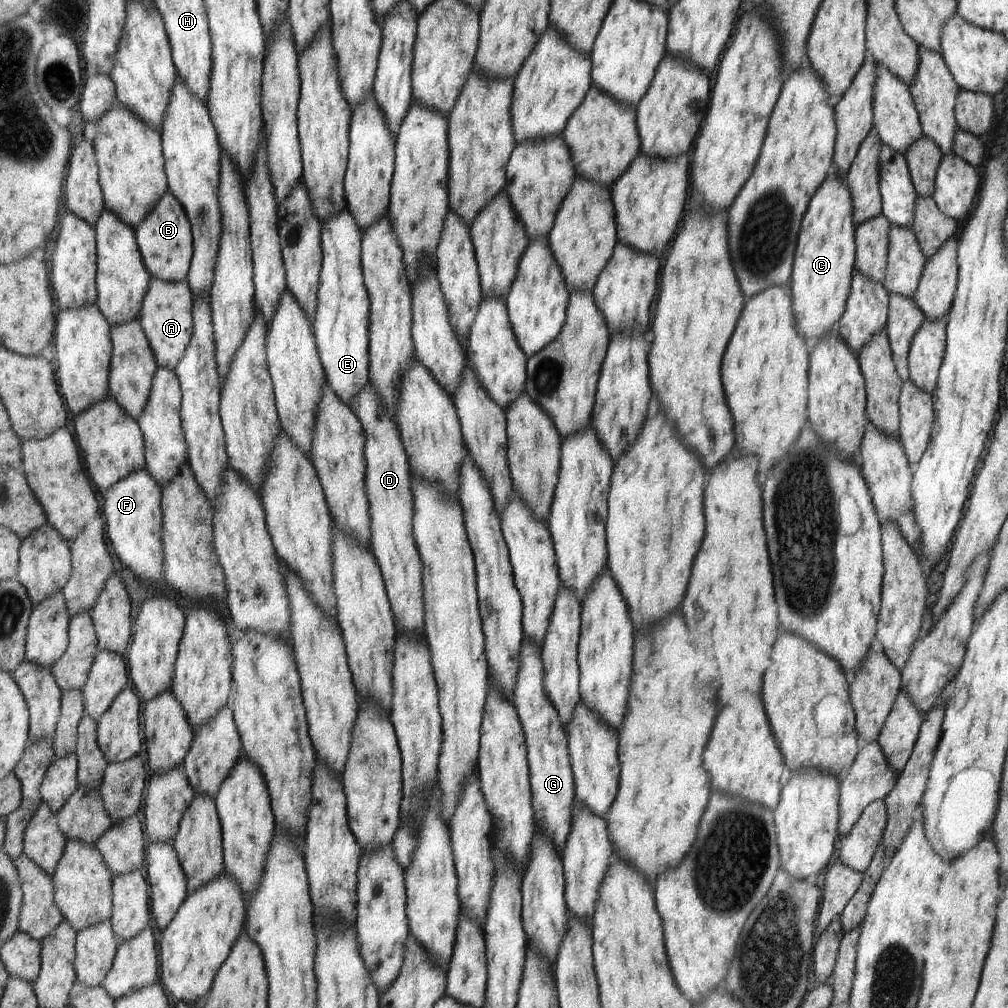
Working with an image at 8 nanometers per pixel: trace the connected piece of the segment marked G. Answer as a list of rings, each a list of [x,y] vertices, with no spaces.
[[[524,637],[521,652],[519,652],[519,674],[517,674],[517,688],[515,688],[514,704],[519,712],[525,730],[528,758],[530,766],[530,780],[534,795],[535,819],[547,836],[553,838],[555,850],[563,855],[567,846],[567,838],[573,826],[573,806],[575,806],[576,785],[574,771],[568,745],[568,731],[561,722],[557,706],[545,694],[545,666],[543,665],[543,650],[541,644],[531,642]]]

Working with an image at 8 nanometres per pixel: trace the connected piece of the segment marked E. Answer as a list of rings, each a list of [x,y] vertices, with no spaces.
[[[349,209],[343,210],[337,217],[323,223],[322,226],[322,276],[318,290],[318,314],[314,324],[314,333],[322,365],[326,368],[327,383],[343,404],[352,406],[354,399],[361,395],[370,382],[370,291],[366,287],[366,278],[362,267],[362,232]]]

